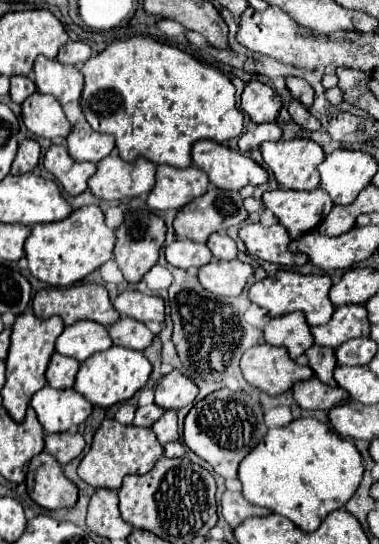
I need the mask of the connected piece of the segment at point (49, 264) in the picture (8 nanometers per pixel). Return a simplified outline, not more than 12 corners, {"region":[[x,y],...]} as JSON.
{"region":[[97,205],[35,225],[31,275],[81,281],[113,257],[115,233]]}

